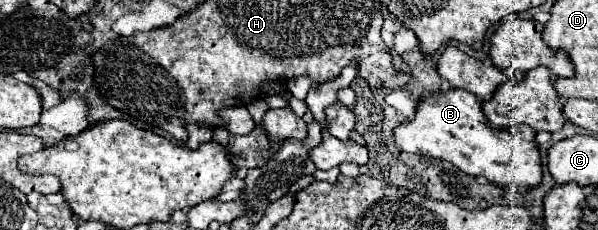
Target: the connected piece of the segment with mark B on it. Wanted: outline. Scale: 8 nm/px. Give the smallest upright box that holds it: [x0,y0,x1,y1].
[393,88,541,186]

